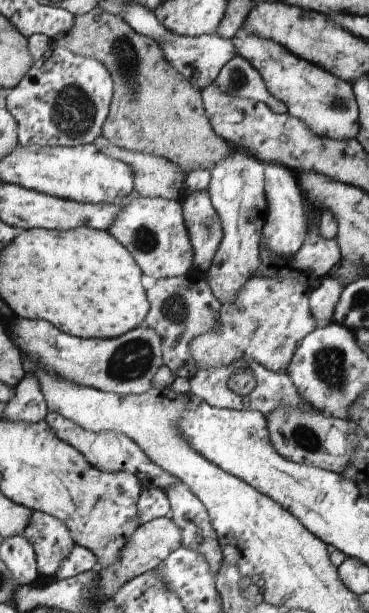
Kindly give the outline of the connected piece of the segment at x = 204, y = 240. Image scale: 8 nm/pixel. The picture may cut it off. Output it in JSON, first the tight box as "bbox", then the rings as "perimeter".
{"bbox":[182,190,223,276],"perimeter":[[[207,190],[191,193],[182,204],[184,223],[193,247],[193,269],[203,276],[218,251],[223,225]]]}

